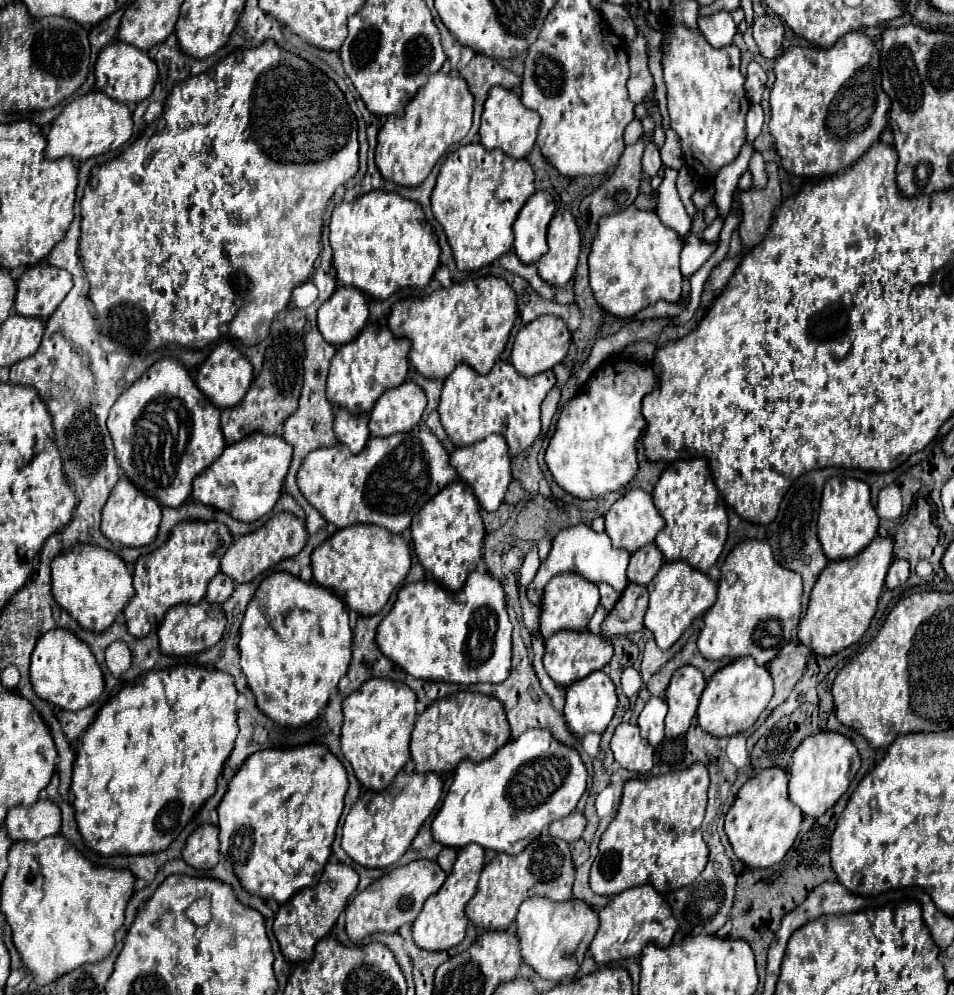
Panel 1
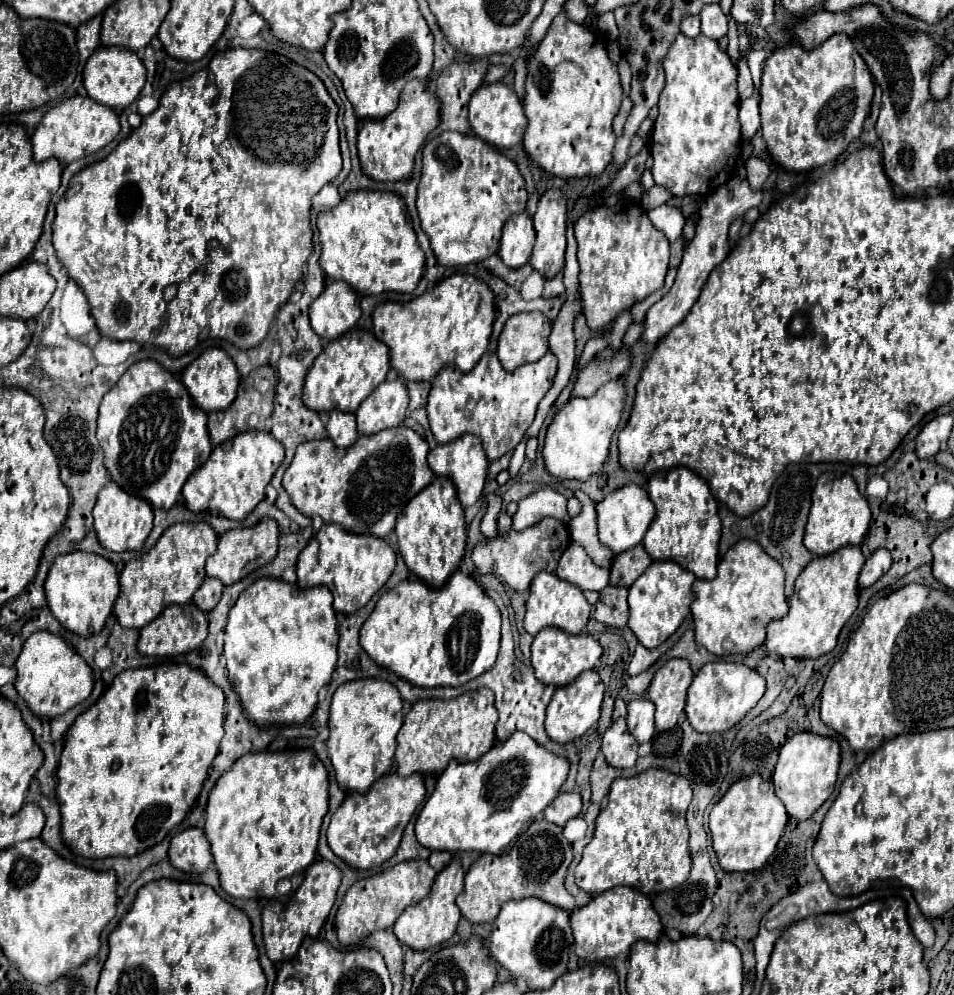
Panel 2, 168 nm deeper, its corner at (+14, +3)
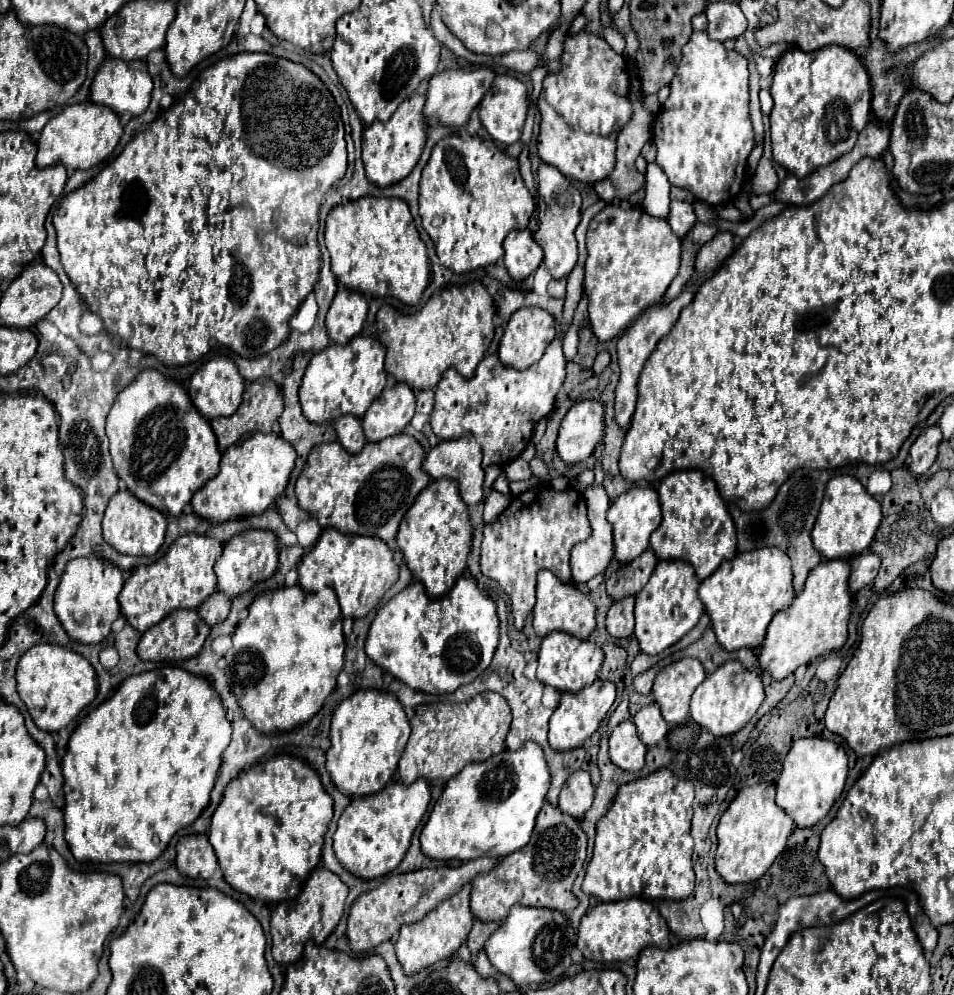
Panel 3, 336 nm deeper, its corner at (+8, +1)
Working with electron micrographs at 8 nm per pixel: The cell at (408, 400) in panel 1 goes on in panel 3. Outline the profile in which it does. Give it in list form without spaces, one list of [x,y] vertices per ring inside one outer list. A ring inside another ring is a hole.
[[[395,383],[371,403],[363,421],[363,431],[369,441],[381,441],[403,433],[415,415],[415,395],[407,383]]]

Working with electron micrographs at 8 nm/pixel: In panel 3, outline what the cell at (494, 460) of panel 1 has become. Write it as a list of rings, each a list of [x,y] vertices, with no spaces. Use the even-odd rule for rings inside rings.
[[[467,433],[459,439],[451,439],[451,441],[441,441],[437,447],[433,447],[429,451],[429,455],[423,461],[423,469],[433,477],[433,479],[441,479],[441,477],[449,477],[455,479],[459,483],[459,493],[461,499],[467,505],[477,505],[483,499],[483,481],[485,481],[485,471],[481,465],[483,459],[483,451],[479,441],[475,439],[475,435]]]

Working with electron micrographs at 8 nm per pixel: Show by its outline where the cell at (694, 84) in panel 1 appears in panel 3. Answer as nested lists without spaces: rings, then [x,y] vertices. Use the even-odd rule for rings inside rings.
[[[693,31],[689,43],[683,47],[683,59],[665,107],[657,113],[651,133],[657,145],[657,163],[669,177],[673,187],[691,191],[699,201],[709,205],[721,205],[733,201],[741,193],[745,181],[745,163],[755,147],[755,133],[749,117],[749,71],[747,59],[735,49],[727,51],[723,43],[713,41],[707,33]]]

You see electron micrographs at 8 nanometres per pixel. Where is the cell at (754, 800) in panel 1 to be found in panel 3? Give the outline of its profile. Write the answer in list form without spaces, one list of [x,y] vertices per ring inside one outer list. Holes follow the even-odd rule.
[[[755,785],[739,791],[717,825],[719,845],[715,853],[715,869],[727,883],[749,883],[759,879],[785,849],[793,827],[793,819],[775,803],[773,785]]]

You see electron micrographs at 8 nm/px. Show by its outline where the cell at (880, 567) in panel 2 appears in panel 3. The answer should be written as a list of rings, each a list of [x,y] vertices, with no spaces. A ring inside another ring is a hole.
[[[865,551],[851,559],[851,577],[849,577],[849,589],[851,593],[861,591],[865,585],[869,585],[877,571],[881,567],[881,557],[873,555],[871,551]]]

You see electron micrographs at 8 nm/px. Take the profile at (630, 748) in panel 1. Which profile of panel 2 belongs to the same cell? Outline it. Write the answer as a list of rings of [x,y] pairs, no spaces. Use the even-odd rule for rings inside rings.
[[[619,717],[611,723],[611,727],[603,735],[601,751],[605,753],[609,765],[617,769],[633,767],[637,761],[637,747],[639,743],[633,739],[633,735],[627,731],[625,717]]]

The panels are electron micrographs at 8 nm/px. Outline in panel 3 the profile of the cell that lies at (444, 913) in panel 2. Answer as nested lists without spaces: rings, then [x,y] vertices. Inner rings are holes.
[[[467,883],[459,895],[439,903],[421,921],[401,927],[399,939],[395,943],[395,951],[397,951],[399,963],[403,965],[403,969],[407,973],[413,975],[413,973],[417,973],[441,959],[451,957],[459,949],[459,945],[467,939],[467,935],[471,931],[471,923],[473,923],[473,913],[469,909],[469,893],[471,893],[471,885]]]

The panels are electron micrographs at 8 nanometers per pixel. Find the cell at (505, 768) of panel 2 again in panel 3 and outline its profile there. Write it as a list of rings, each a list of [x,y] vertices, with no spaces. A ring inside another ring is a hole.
[[[527,741],[517,751],[501,751],[487,761],[469,763],[463,767],[461,773],[451,777],[433,805],[433,811],[429,813],[429,819],[421,831],[421,851],[439,861],[459,859],[459,861],[471,861],[479,857],[505,857],[513,851],[523,849],[529,843],[529,837],[535,827],[535,817],[541,811],[541,807],[547,801],[547,791],[551,785],[551,771],[545,761],[543,749]]]

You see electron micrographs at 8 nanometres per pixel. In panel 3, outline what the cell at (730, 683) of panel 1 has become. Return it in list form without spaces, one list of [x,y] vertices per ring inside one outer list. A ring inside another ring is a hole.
[[[727,661],[695,689],[695,693],[691,697],[691,717],[695,723],[699,723],[707,731],[711,731],[711,735],[729,737],[729,735],[737,733],[757,713],[757,709],[763,703],[763,697],[765,697],[765,691],[763,691],[759,673],[745,669],[739,661]],[[737,671],[743,671],[745,679],[743,679],[743,685],[735,689],[731,685],[731,679],[733,679],[733,673],[737,673]]]

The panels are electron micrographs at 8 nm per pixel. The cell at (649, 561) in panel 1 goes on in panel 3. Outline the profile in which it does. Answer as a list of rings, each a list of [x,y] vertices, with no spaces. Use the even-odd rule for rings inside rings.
[[[651,549],[643,551],[637,559],[633,559],[627,565],[623,565],[617,573],[613,573],[607,579],[609,597],[613,601],[619,601],[623,597],[637,595],[643,589],[643,585],[649,581],[655,565],[657,565],[657,559],[655,559],[653,551]]]

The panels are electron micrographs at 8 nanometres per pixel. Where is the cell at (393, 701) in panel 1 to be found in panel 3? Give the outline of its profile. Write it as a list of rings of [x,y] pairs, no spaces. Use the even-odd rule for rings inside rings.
[[[365,689],[357,691],[333,713],[331,747],[327,751],[327,771],[333,783],[345,795],[375,795],[393,777],[399,757],[411,733],[409,719],[399,699],[389,691]]]

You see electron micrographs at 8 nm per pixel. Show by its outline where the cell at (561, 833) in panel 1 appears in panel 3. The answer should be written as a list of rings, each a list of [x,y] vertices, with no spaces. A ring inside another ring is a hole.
[[[577,771],[567,779],[559,793],[559,809],[575,819],[585,815],[585,811],[593,803],[593,785],[591,777],[585,771]]]

